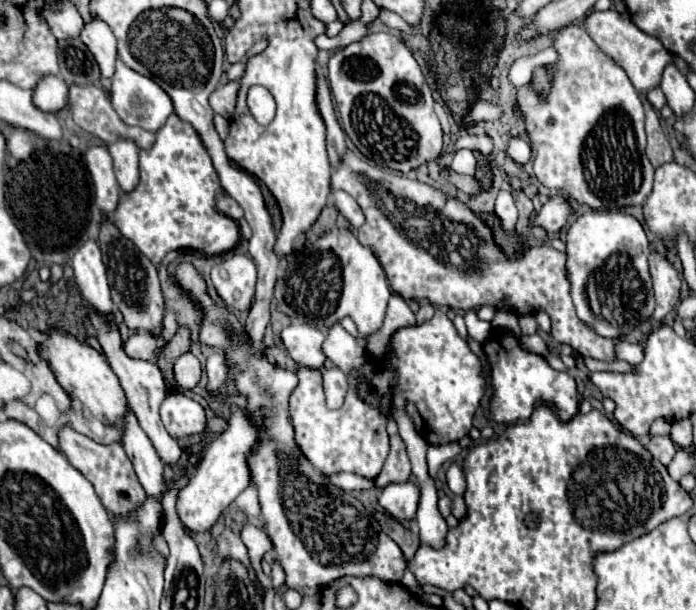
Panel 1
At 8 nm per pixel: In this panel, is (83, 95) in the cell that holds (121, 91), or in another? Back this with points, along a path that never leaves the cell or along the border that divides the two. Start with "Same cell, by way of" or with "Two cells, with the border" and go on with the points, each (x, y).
Two cells, with the border (108, 90), (112, 106), (124, 124), (140, 127), (154, 133)

